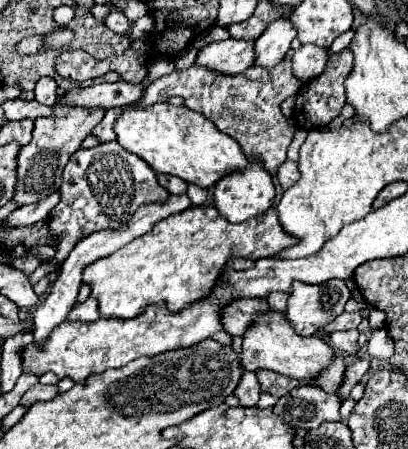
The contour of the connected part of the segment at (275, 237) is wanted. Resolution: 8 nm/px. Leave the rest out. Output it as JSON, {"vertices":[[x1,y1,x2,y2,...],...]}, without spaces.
{"vertices":[[191,206,185,212,159,220,151,232,121,250,85,266,83,282,91,286,91,296,99,302,99,314,105,318,133,318,159,300,169,302,169,308,177,312,209,294,221,268,235,258,233,244,245,244,245,258,259,260,275,256,281,248,297,244,297,240,283,232,275,208,247,222,229,224,213,206]]}

